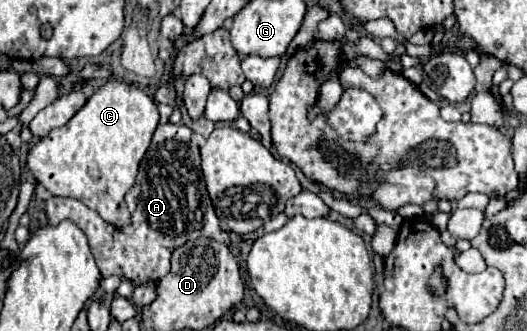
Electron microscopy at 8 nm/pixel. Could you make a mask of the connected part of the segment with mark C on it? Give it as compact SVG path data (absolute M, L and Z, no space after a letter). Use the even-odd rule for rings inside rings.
M109 80L87 100L87 104L63 128L53 128L29 150L26 165L31 170L33 178L39 184L43 184L53 196L75 198L83 202L87 208L95 210L107 224L115 228L125 228L131 224L131 214L123 198L135 184L139 162L143 160L158 124L157 105L143 90L121 80Z

